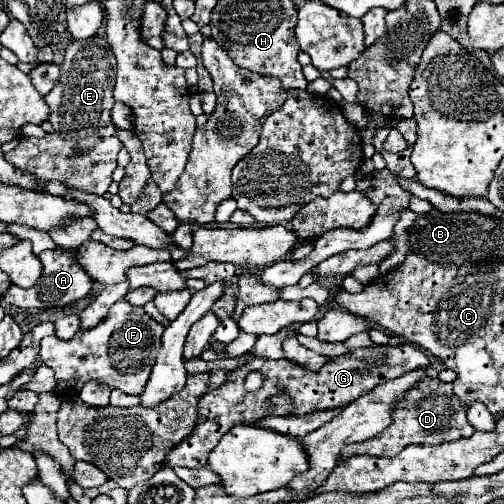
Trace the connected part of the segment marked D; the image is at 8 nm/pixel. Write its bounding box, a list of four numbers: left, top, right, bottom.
[341,378,475,458]

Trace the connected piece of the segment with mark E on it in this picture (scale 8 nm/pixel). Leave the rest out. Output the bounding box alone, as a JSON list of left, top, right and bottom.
[5,34,123,196]

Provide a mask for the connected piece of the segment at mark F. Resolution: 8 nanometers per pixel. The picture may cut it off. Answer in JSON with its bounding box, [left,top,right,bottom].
[39,302,163,400]

